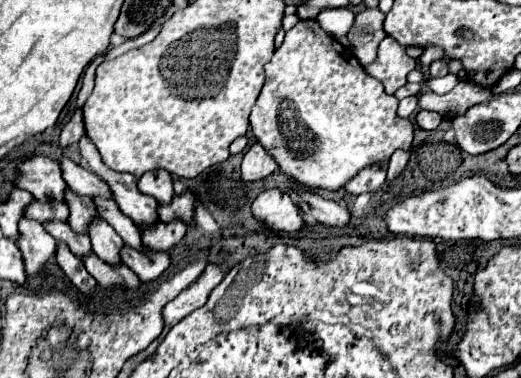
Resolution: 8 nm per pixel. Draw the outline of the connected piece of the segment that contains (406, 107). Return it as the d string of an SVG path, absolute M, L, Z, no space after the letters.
M406 97L400 101L396 113L398 113L398 117L410 117L414 113L414 109L416 109L416 97Z

